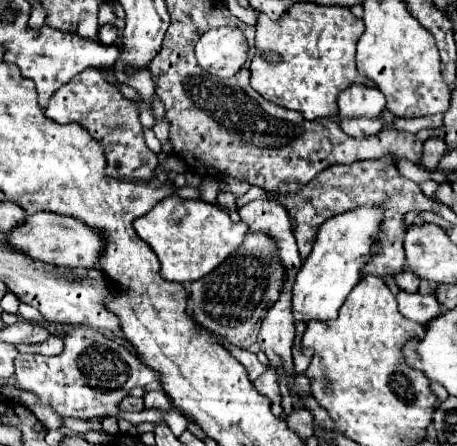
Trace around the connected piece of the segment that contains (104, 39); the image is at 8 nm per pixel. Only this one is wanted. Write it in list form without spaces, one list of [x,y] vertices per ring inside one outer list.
[[[103,25],[99,29],[99,41],[103,45],[115,45],[119,39],[119,29],[115,25]]]

